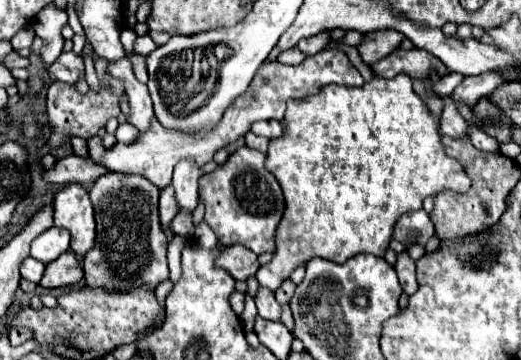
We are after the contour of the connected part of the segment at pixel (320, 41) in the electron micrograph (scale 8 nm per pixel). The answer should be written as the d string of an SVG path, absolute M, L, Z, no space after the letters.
M319 33L315 37L307 37L303 41L299 41L299 49L309 57L309 55L315 55L319 51L323 51L329 43L329 33Z

